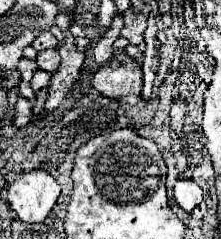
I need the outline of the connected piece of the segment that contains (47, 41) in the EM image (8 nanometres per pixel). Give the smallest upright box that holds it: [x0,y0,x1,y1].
[33,30,57,52]

